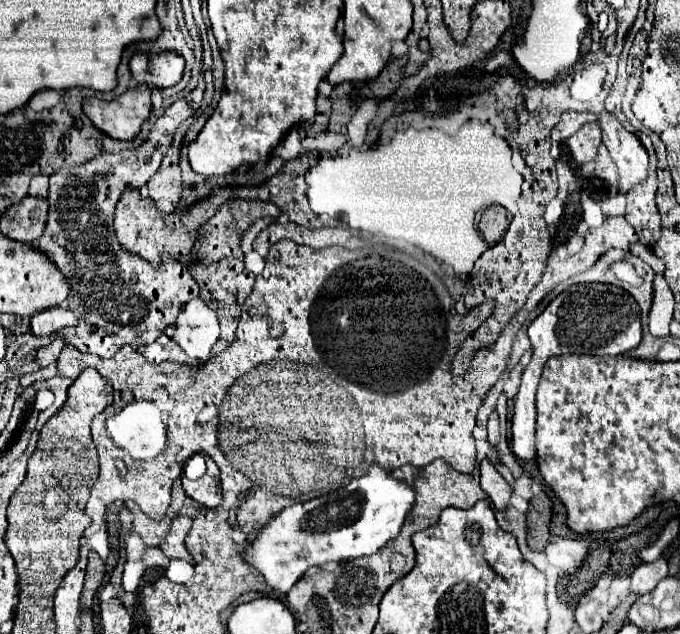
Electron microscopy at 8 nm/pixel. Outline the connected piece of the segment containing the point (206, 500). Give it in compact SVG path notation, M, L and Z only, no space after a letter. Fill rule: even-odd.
M204 456L204 458L206 458L206 474L194 482L182 476L182 486L184 486L184 492L196 502L204 504L206 508L216 508L222 502L220 470L210 456Z

